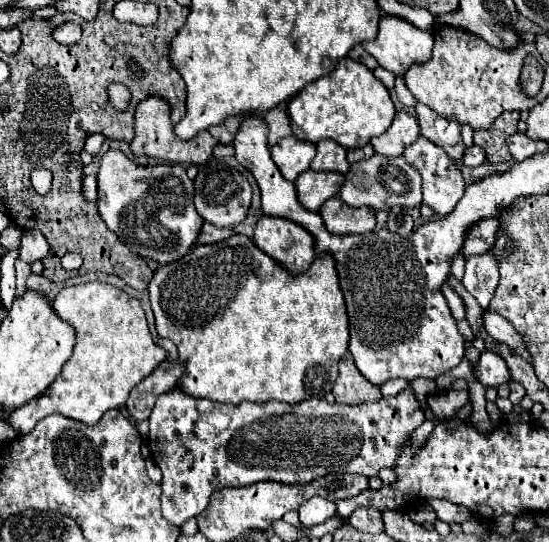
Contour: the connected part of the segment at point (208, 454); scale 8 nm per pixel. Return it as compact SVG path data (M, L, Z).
M181 388L157 396L149 416L149 448L163 472L161 508L163 518L175 526L183 526L189 518L201 514L209 506L209 496L225 486L245 486L259 480L283 484L305 484L331 472L377 476L381 468L393 468L397 448L425 420L413 390L379 402L363 402L355 406L329 404L325 398L311 398L297 404L287 402L241 402L224 404L208 399L191 398Z

